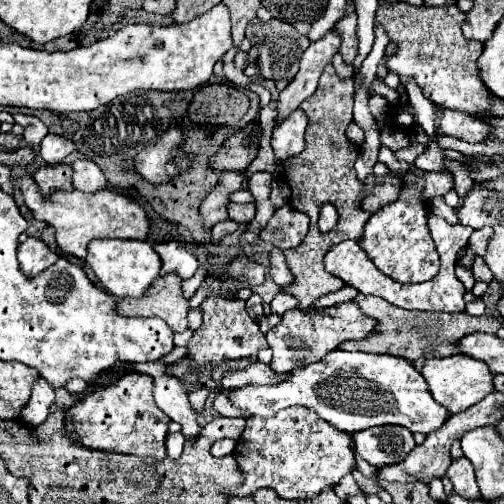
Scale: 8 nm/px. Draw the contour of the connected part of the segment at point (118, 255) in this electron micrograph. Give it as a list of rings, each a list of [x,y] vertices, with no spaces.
[[[93,240],[89,244],[89,254],[85,262],[97,274],[101,286],[115,298],[141,298],[149,292],[155,278],[161,276],[161,260],[149,242],[137,240]]]

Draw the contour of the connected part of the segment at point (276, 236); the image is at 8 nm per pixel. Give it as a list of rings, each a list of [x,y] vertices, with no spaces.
[[[289,204],[275,210],[259,238],[277,248],[295,248],[309,230],[309,216],[291,208]]]

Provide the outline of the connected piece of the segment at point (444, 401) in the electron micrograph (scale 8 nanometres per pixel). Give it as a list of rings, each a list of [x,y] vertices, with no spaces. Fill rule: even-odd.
[[[465,354],[425,360],[425,366],[423,366],[421,374],[427,380],[429,392],[435,398],[435,402],[441,404],[443,408],[447,408],[451,414],[467,410],[469,406],[483,400],[483,396],[487,396],[487,394],[491,394],[495,390],[493,374],[487,368],[487,364],[483,364],[481,360],[475,360],[471,356],[465,356]]]

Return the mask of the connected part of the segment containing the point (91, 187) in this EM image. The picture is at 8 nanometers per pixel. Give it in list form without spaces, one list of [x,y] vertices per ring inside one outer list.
[[[75,160],[73,162],[73,186],[81,192],[101,192],[107,188],[107,178],[101,168],[91,160]]]

